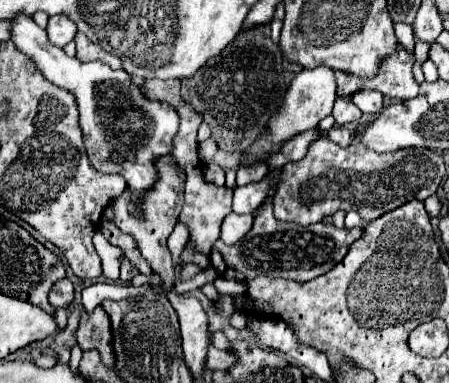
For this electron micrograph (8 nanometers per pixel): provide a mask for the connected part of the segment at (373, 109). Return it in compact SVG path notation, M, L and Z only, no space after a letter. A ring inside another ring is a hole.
M364 90L356 92L352 96L352 102L364 112L364 114L378 114L384 108L384 96L376 90Z

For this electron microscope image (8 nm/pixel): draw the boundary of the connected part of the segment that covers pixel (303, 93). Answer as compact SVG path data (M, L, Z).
M318 66L318 68L302 68L294 80L290 82L286 96L284 96L284 104L280 106L280 112L276 112L276 116L272 116L272 120L268 120L268 128L264 128L264 132L260 134L258 140L252 142L252 146L246 150L244 158L230 170L226 171L226 186L228 188L236 188L236 174L240 166L250 166L254 162L266 160L272 152L278 152L282 148L284 142L292 140L294 136L298 136L300 132L306 132L310 128L316 128L318 122L326 116L330 116L332 106L336 100L336 80L334 80L334 70L328 66Z

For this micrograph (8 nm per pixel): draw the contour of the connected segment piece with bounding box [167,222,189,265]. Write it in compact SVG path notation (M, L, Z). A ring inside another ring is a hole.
M178 222L170 236L168 237L168 248L172 254L172 260L175 265L180 264L180 254L184 249L186 242L189 239L189 232L187 227Z

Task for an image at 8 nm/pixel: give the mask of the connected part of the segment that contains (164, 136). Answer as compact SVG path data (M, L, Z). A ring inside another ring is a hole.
M18 16L12 22L12 42L28 54L42 74L56 86L70 90L78 100L80 128L92 168L100 174L124 176L132 194L130 208L134 216L142 216L142 198L158 180L156 160L170 154L172 140L178 132L178 112L160 100L150 100L140 92L138 82L124 70L112 70L102 62L80 62L68 58L62 48L50 44L48 34L28 16Z

